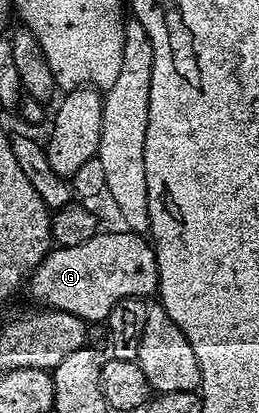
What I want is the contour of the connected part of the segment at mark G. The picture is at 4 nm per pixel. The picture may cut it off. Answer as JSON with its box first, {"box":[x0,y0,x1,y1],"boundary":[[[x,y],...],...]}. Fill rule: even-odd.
{"box":[28,231,158,323],"boundary":[[[100,231],[95,237],[88,239],[88,243],[80,243],[80,247],[64,247],[63,245],[59,245],[51,248],[50,252],[46,254],[45,259],[35,267],[33,273],[31,273],[28,278],[31,299],[34,301],[42,301],[38,303],[51,309],[59,309],[68,315],[76,315],[84,322],[102,323],[105,322],[107,315],[112,311],[112,307],[116,307],[116,303],[120,303],[124,299],[128,299],[129,297],[136,297],[139,299],[153,298],[158,291],[158,264],[156,263],[154,246],[145,236],[129,231],[121,232],[122,233],[106,233],[106,231]]]}

